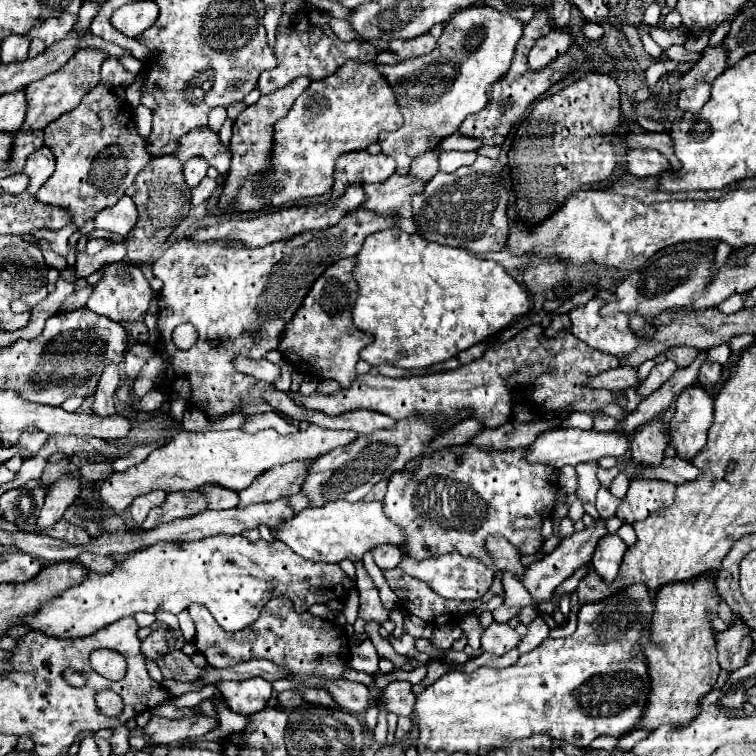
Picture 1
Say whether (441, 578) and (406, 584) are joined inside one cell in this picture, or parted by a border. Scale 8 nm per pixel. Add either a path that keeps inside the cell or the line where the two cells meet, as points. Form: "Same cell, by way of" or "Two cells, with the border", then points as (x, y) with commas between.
Two cells, with the border (397, 568), (412, 575), (412, 577), (417, 577), (420, 581), (424, 581), (438, 595), (446, 599), (459, 600)

